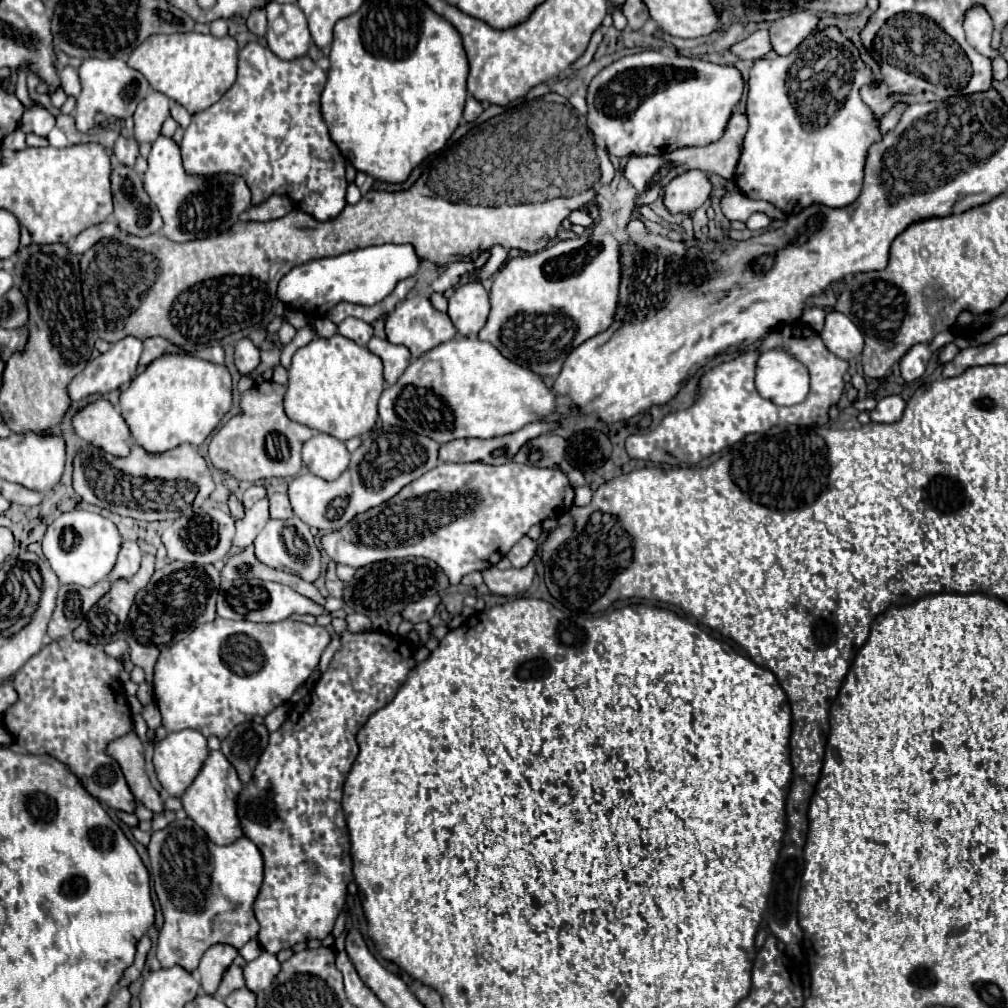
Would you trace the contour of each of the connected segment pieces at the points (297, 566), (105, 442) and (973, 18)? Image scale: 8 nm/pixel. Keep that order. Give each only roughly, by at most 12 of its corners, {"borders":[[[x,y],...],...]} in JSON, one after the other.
{"borders":[[[269,520],[255,538],[267,566],[307,582],[321,574],[309,526]],[[109,400],[89,402],[71,422],[85,442],[129,454],[129,428]],[[983,6],[965,12],[967,42],[989,56],[989,14]]]}

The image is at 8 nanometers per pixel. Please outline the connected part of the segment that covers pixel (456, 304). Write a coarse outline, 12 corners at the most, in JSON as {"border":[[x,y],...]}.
{"border":[[479,280],[455,286],[449,316],[461,336],[475,336],[489,316]]}

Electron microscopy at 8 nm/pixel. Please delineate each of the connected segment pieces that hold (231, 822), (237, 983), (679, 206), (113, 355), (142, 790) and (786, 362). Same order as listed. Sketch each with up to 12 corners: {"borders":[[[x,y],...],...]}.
{"borders":[[[209,750],[181,796],[187,816],[217,844],[243,836],[243,784],[221,750]],[[231,964],[215,996],[225,998],[245,986],[243,968]],[[687,170],[665,188],[665,206],[695,212],[713,192],[709,174]],[[135,336],[89,360],[69,384],[71,400],[131,382],[141,356]],[[135,732],[115,738],[115,758],[133,796],[155,814],[163,800],[145,774],[143,742]],[[791,354],[757,362],[763,398],[793,406],[809,394],[809,372]]]}

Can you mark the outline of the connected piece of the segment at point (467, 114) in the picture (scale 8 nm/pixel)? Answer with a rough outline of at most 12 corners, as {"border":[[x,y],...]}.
{"border":[[473,96],[467,98],[463,118],[473,122],[481,112],[483,104]]}

